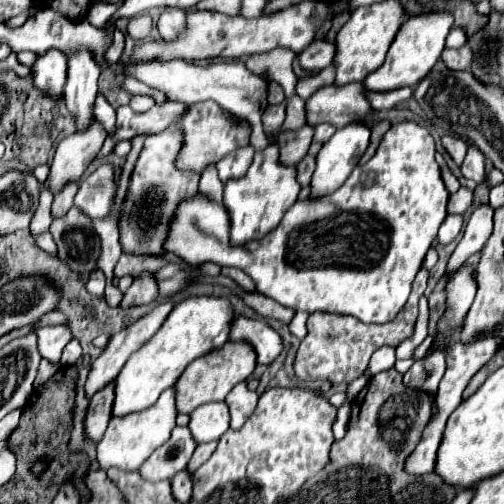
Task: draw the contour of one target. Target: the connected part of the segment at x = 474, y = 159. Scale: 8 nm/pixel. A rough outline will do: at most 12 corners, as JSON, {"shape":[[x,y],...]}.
{"shape":[[475,144],[467,150],[461,174],[477,184],[485,176],[485,154]]}

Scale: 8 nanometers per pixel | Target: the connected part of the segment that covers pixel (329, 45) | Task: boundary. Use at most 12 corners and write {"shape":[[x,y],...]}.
{"shape":[[315,40],[301,52],[301,66],[311,72],[327,68],[335,44]]}

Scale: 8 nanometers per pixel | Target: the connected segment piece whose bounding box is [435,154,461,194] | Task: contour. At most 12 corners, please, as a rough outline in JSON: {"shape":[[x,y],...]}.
{"shape":[[443,156],[435,159],[441,168],[441,176],[450,194],[460,188],[459,180],[447,166]]}

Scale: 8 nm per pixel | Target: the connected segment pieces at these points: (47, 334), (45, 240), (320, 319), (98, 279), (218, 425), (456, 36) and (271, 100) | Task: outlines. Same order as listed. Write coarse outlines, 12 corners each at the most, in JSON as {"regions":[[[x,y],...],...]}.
{"regions":[[[43,326],[35,332],[41,356],[61,360],[73,338],[67,326]],[[51,232],[41,234],[33,240],[39,244],[41,250],[57,256],[57,244],[55,244]],[[429,270],[385,324],[313,312],[293,370],[333,386],[359,378],[371,354],[415,332]],[[98,269],[90,276],[86,289],[105,298],[105,275]],[[209,402],[191,414],[197,444],[213,442],[229,430],[225,402]],[[461,28],[447,36],[447,48],[461,48],[467,36]],[[268,82],[268,105],[277,105],[285,99],[282,87]]]}

